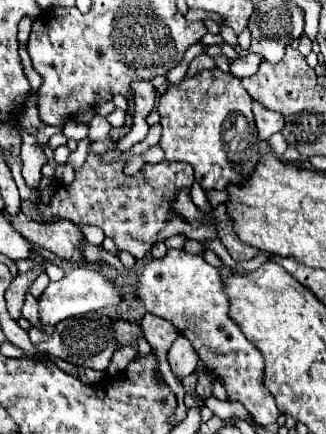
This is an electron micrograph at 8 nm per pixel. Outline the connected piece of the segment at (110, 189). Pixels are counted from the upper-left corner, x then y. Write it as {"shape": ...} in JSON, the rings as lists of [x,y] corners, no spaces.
{"shape":[[[154,124],[148,130],[148,136],[134,144],[132,150],[122,152],[118,160],[106,164],[102,162],[100,154],[90,154],[82,168],[74,170],[72,184],[56,182],[56,192],[52,194],[50,202],[24,202],[22,212],[40,224],[52,224],[54,220],[70,220],[76,226],[98,226],[104,230],[108,238],[114,240],[118,250],[130,252],[134,258],[144,258],[156,242],[162,242],[174,234],[196,236],[190,222],[184,220],[182,214],[174,212],[172,202],[180,190],[190,190],[194,184],[194,170],[186,162],[168,162],[162,164],[148,164],[136,176],[124,176],[122,168],[126,160],[134,154],[146,152],[150,146],[158,144],[162,134],[162,126]]]}

